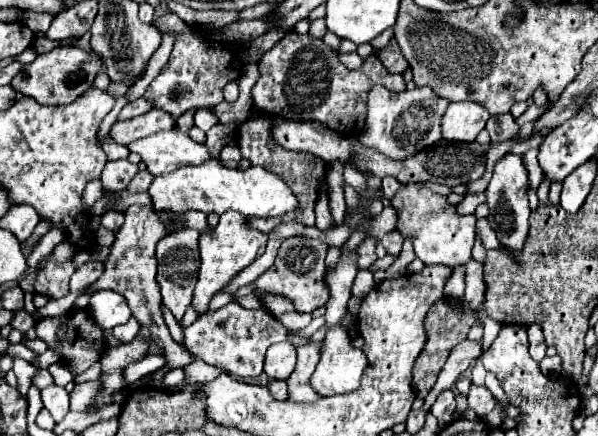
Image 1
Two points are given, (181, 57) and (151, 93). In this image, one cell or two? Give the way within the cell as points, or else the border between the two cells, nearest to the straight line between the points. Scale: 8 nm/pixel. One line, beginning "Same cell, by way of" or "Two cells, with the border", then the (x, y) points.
Same cell, by way of (168, 74)

